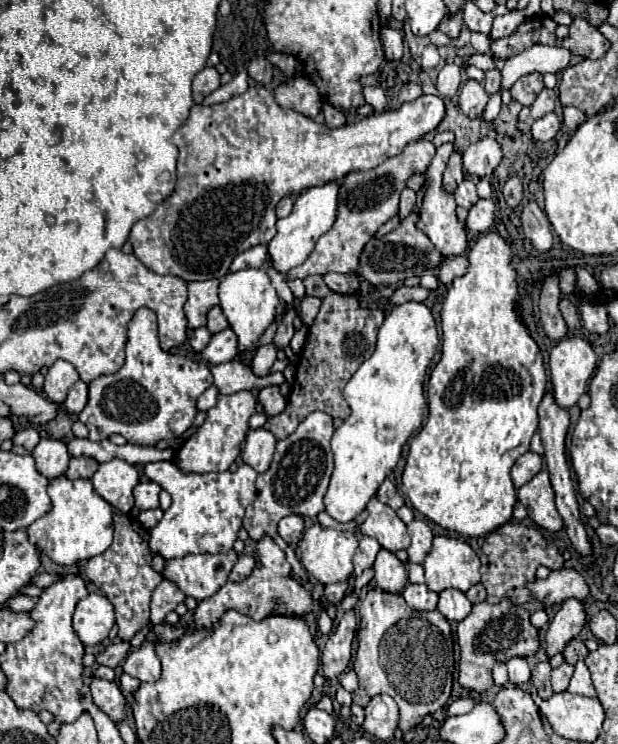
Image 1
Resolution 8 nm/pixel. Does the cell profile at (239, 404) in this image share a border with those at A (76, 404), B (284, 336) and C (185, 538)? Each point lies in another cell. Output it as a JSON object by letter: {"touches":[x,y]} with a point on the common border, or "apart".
{"A":"apart","B":"apart","C":{"touches":[196,472]}}

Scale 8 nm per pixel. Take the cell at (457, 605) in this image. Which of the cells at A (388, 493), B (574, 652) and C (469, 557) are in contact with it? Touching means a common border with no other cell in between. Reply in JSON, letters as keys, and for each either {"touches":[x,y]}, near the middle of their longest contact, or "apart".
{"A":"apart","B":"apart","C":{"touches":[453,588]}}

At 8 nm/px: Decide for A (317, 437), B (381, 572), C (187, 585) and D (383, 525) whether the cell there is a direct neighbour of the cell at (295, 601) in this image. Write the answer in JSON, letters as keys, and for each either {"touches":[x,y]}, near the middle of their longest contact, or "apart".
{"A":{"touches":[268,535]},"B":"apart","C":{"touches":[214,594]},"D":"apart"}

